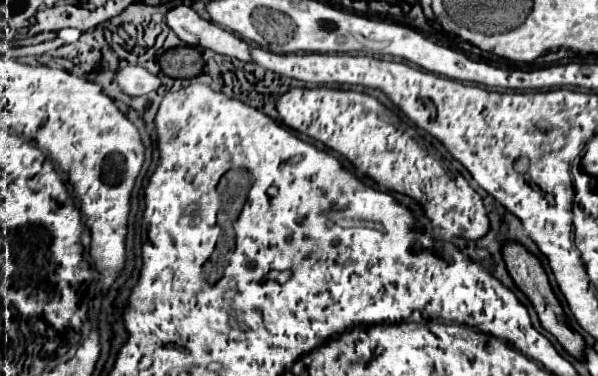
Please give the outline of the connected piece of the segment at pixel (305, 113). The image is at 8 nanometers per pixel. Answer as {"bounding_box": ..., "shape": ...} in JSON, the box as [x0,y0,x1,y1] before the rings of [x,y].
{"bounding_box":[277,88,489,240],"shape":[[[293,88],[277,100],[277,112],[289,128],[343,154],[359,172],[383,188],[417,200],[429,214],[437,236],[451,238],[455,234],[467,240],[479,240],[489,232],[489,218],[481,196],[463,176],[451,178],[433,156],[425,154],[413,136],[413,128],[403,124],[375,98],[335,88]]]}

